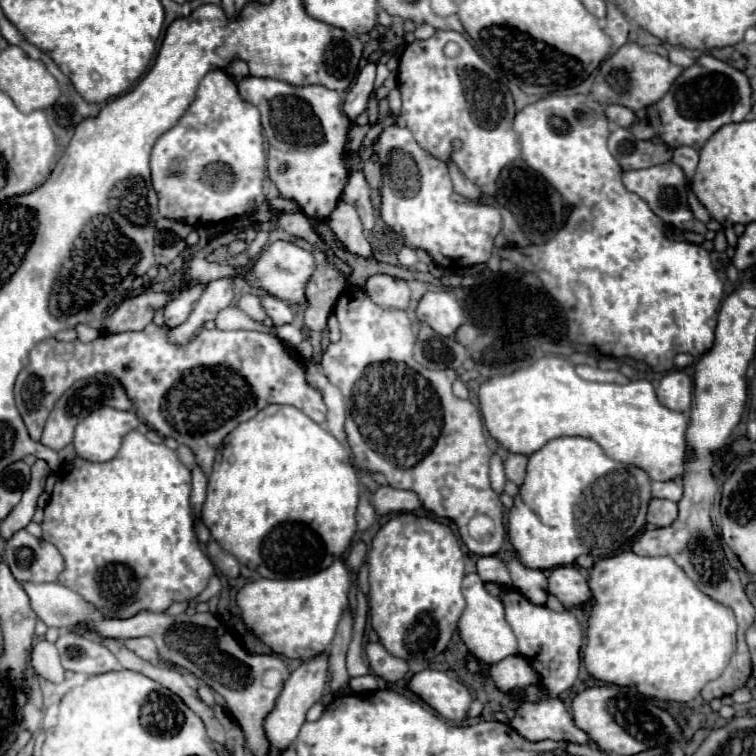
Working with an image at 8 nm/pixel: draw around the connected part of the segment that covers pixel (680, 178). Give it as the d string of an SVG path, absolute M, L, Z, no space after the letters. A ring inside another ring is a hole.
M667 162L667 164L657 164L657 166L651 166L651 168L643 168L643 170L623 172L623 186L629 192L635 192L641 200L645 200L649 204L649 208L665 224L671 224L671 226L675 226L679 230L695 230L699 234L707 232L703 222L695 220L695 216L693 216L693 212L689 208L687 190L685 190L685 174L683 174L683 170L677 164Z

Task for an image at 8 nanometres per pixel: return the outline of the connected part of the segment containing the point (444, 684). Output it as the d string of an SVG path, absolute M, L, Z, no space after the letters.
M423 670L411 676L405 686L417 694L425 704L429 704L445 720L465 720L467 708L471 704L469 690L455 678L439 670Z

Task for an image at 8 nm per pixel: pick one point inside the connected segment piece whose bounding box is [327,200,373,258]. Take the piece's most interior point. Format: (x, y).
(345, 223)

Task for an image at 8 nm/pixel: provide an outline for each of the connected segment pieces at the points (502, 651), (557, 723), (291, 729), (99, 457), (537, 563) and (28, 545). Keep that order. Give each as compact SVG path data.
M475 572L467 574L463 578L463 596L467 600L467 608L465 608L463 616L459 618L457 630L459 630L459 636L465 642L465 646L485 664L495 664L495 662L503 660L505 656L517 656L517 640L515 640L509 624L505 622L503 604L485 590L485 582Z
M557 698L541 702L523 702L517 708L517 716L511 726L527 740L563 740L573 744L587 744L589 736L573 724L573 718L565 704Z
M321 652L319 656L303 662L299 668L295 668L291 672L291 678L285 682L273 712L265 720L265 732L267 732L267 738L273 746L273 754L279 754L281 750L285 750L287 746L291 746L295 742L299 728L305 722L307 710L323 696L327 680L329 680L329 654L327 652Z
M97 408L75 428L73 446L77 454L91 462L111 460L127 432L137 430L139 418L131 410Z
M571 436L547 442L541 450L529 456L525 482L509 514L509 538L519 554L519 560L535 570L553 570L557 566L573 564L581 554L589 554L593 558L611 556L625 542L631 542L643 528L651 500L649 484L651 478L643 472L643 468L627 468L625 464L611 460L591 438Z
M19 530L15 536L11 536L11 540L3 542L3 560L19 582L55 582L65 566L59 550L53 544L31 536L27 530Z

